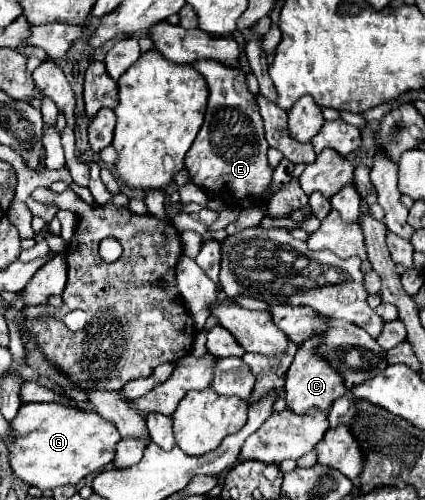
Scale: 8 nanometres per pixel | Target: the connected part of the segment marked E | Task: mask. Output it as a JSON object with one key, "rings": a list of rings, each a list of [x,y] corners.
{"rings":[[[198,60],[194,68],[206,78],[210,98],[204,124],[184,162],[190,180],[204,190],[210,200],[238,208],[260,208],[264,216],[268,216],[272,168],[266,158],[268,142],[264,140],[256,96],[248,92],[242,70],[228,68],[216,60]]]}

